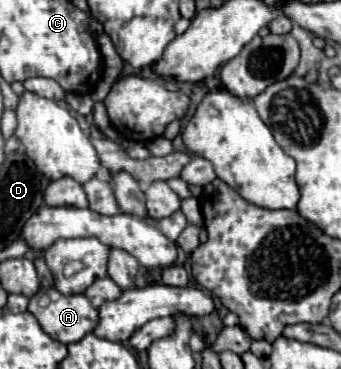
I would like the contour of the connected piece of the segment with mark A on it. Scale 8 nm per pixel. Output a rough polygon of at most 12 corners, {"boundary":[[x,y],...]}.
{"boundary":[[40,289],[28,311],[64,345],[98,325],[80,295]]}

